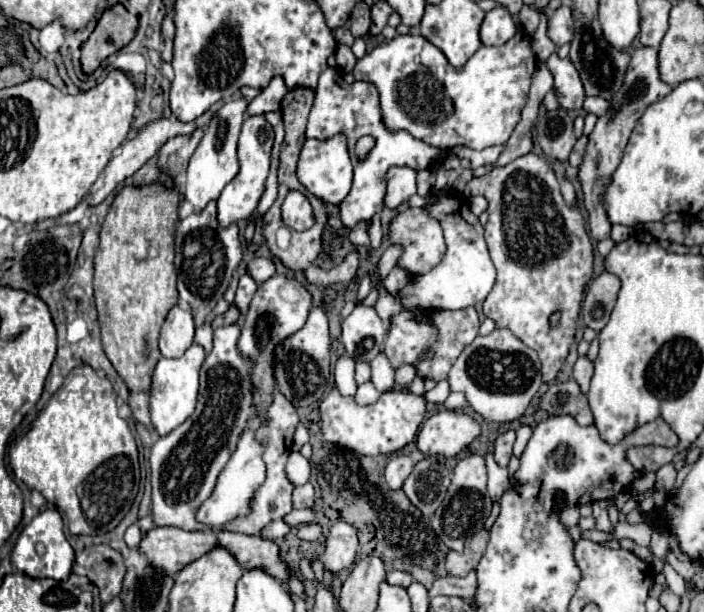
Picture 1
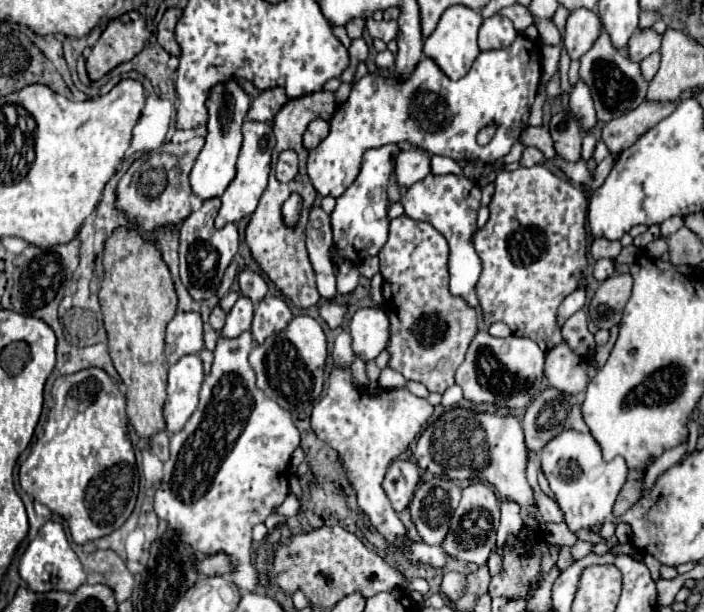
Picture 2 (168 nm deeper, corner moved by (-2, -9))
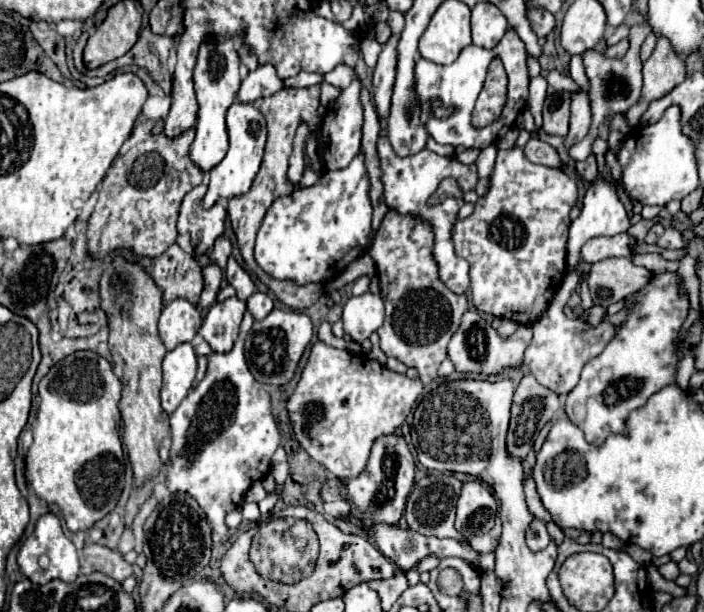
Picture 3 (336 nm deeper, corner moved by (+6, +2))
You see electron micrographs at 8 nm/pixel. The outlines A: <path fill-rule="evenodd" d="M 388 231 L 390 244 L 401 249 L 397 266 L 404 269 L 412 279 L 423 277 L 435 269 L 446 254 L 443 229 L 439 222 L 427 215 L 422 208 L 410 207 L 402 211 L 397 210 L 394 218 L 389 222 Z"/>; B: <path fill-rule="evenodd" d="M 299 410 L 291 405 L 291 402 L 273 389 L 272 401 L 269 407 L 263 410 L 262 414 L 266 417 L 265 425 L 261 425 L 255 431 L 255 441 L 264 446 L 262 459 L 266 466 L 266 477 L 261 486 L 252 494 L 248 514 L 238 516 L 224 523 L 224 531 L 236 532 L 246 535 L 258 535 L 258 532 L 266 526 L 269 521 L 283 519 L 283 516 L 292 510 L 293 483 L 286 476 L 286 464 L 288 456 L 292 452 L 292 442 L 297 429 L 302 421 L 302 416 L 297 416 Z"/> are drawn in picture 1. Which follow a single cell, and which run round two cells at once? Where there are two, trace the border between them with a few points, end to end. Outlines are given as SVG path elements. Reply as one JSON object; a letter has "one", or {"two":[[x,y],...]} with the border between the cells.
{"A":"one","B":"one"}

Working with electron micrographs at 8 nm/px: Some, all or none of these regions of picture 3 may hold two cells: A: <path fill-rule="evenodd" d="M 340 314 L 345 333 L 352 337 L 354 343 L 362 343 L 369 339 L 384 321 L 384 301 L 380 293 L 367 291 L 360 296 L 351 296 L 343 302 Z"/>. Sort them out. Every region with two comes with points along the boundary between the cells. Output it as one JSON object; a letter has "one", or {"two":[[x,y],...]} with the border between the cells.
{"A":"one"}

